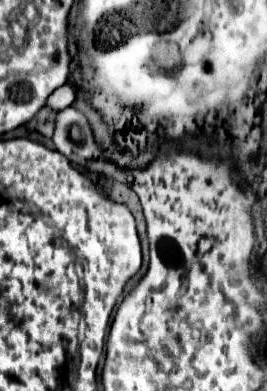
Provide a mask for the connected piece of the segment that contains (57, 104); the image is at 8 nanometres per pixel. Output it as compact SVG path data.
M63 84L61 88L57 88L57 92L53 92L47 100L47 106L53 110L63 110L67 106L71 106L75 100L75 88L71 84Z

